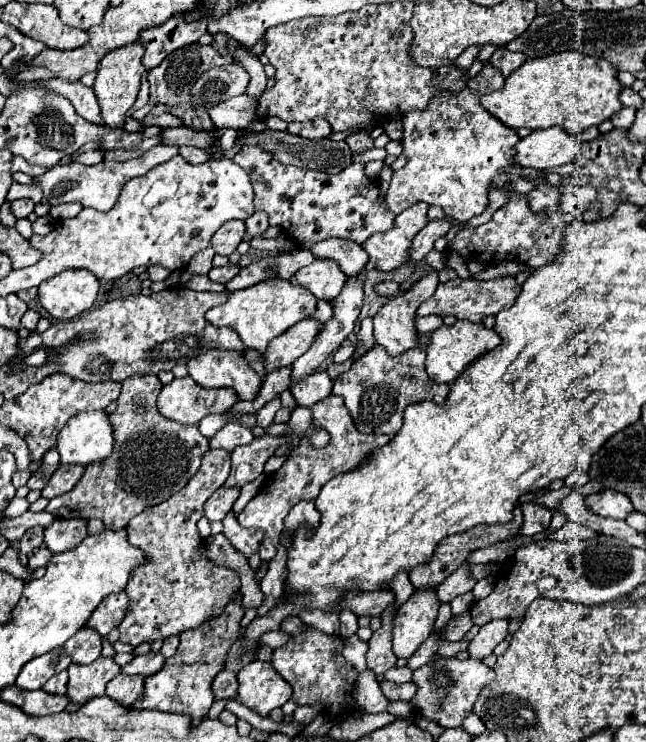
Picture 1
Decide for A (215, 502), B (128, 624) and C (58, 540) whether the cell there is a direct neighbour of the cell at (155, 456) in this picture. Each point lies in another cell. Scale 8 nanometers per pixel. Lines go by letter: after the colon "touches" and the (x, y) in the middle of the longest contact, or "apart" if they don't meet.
A: apart
B: touches (171, 494)
C: touches (71, 518)

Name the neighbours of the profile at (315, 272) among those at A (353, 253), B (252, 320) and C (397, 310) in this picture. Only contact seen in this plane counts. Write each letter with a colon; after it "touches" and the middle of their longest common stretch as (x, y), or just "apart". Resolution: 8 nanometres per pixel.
A: touches (337, 264)
B: touches (307, 289)
C: apart

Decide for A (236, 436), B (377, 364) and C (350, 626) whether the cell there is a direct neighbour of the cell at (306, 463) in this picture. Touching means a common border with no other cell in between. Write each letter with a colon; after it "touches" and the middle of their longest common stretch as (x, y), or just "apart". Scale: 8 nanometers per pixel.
A: apart
B: touches (354, 423)
C: apart

